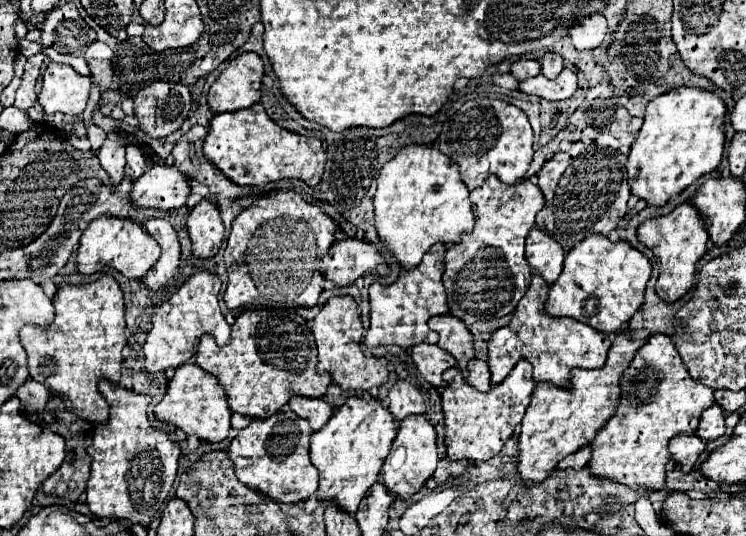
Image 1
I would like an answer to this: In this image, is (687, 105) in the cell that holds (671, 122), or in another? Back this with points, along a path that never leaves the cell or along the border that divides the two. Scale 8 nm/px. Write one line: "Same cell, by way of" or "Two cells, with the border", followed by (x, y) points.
Same cell, by way of (680, 113)

